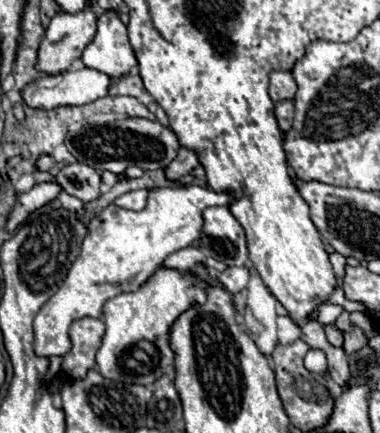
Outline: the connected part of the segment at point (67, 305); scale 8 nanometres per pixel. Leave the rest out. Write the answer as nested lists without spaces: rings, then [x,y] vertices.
[[[189,184],[189,186],[177,186],[177,188],[153,188],[149,190],[149,198],[147,198],[147,206],[139,212],[131,212],[131,210],[123,210],[115,204],[95,212],[95,216],[89,222],[89,234],[83,240],[83,250],[81,256],[73,262],[63,286],[41,306],[41,312],[35,316],[35,354],[43,356],[43,358],[51,358],[51,356],[65,356],[71,348],[71,340],[69,340],[69,326],[73,320],[91,316],[91,318],[101,318],[103,314],[103,304],[107,300],[111,300],[113,296],[121,294],[121,292],[131,292],[137,290],[137,284],[143,284],[149,276],[153,276],[153,272],[163,264],[163,260],[181,250],[191,246],[193,242],[197,242],[201,238],[201,228],[203,228],[203,210],[209,206],[231,206],[235,202],[233,192],[215,192],[209,186],[197,186],[197,184]]]

